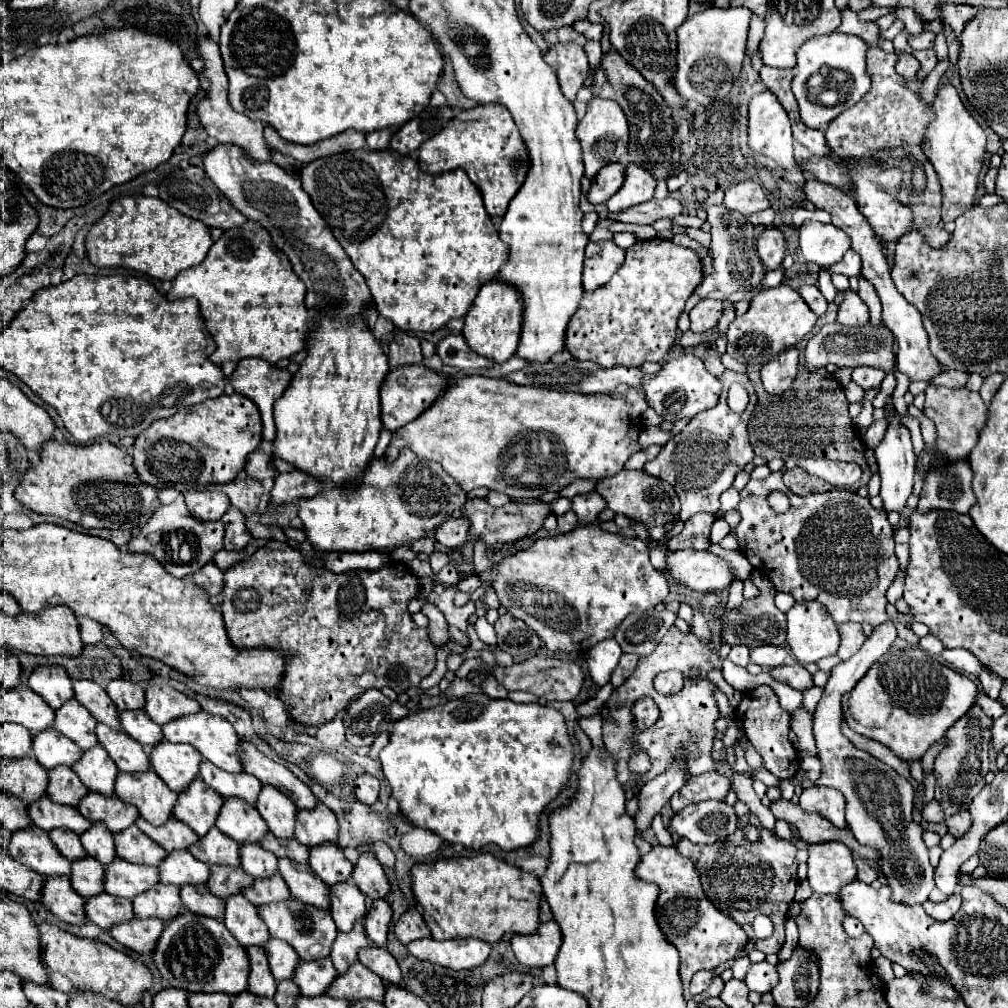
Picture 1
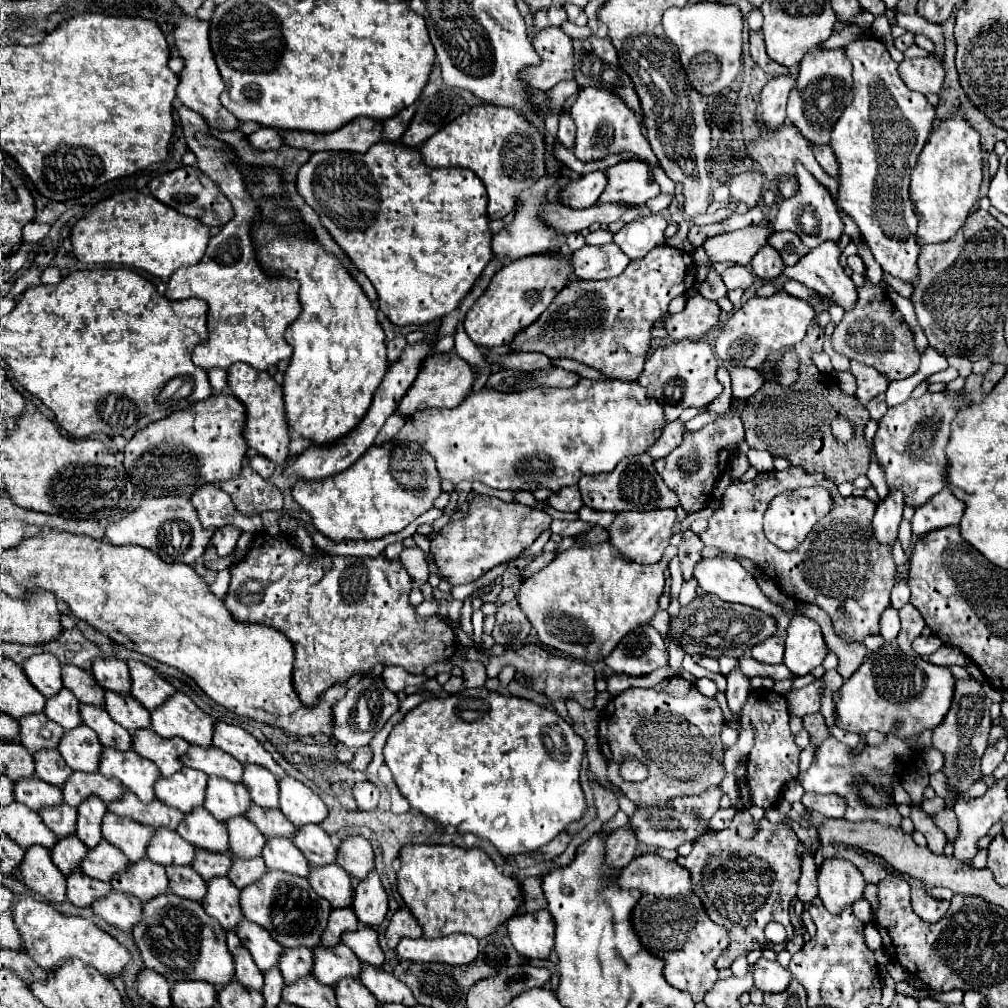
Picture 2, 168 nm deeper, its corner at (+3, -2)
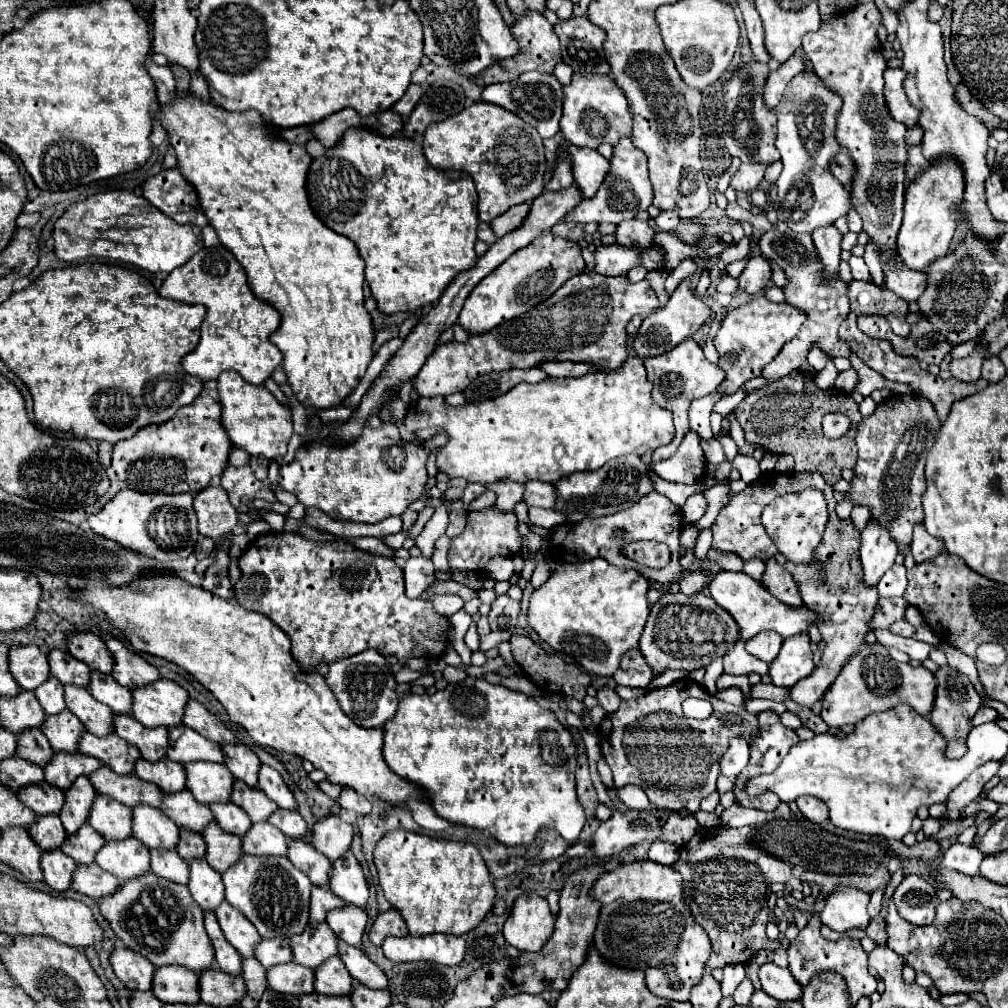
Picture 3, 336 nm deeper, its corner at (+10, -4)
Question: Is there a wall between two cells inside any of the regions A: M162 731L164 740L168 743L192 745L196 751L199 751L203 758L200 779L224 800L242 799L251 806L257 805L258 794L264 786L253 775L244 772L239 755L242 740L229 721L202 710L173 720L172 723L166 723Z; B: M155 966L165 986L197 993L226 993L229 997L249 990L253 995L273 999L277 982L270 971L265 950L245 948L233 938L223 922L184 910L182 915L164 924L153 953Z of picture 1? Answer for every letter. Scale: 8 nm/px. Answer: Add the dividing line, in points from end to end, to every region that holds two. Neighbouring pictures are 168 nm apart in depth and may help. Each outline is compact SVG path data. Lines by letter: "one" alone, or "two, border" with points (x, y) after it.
A: two, border (203, 759), (209, 760), (216, 766), (229, 772), (243, 772)
B: two, border (247, 948), (246, 952), (249, 960), (248, 989)

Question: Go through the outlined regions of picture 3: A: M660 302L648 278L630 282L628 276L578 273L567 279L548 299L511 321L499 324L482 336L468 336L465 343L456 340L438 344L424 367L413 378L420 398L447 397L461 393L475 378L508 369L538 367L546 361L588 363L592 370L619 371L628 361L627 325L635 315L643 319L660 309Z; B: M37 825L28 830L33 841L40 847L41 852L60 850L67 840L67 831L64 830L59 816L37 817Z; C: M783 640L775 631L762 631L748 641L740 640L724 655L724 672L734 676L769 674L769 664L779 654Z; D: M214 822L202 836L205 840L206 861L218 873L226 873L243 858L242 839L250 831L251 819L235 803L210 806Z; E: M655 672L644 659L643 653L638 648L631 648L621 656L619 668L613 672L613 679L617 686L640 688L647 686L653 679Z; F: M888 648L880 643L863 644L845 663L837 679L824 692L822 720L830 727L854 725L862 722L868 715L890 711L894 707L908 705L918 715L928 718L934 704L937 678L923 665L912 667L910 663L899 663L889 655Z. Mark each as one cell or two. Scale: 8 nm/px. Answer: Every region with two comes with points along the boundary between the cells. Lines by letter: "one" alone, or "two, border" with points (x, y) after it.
A: one
B: one
C: two, border (744, 641), (745, 648), (751, 654), (768, 664)
D: two, border (214, 822), (224, 832), (241, 839)
E: one
F: one

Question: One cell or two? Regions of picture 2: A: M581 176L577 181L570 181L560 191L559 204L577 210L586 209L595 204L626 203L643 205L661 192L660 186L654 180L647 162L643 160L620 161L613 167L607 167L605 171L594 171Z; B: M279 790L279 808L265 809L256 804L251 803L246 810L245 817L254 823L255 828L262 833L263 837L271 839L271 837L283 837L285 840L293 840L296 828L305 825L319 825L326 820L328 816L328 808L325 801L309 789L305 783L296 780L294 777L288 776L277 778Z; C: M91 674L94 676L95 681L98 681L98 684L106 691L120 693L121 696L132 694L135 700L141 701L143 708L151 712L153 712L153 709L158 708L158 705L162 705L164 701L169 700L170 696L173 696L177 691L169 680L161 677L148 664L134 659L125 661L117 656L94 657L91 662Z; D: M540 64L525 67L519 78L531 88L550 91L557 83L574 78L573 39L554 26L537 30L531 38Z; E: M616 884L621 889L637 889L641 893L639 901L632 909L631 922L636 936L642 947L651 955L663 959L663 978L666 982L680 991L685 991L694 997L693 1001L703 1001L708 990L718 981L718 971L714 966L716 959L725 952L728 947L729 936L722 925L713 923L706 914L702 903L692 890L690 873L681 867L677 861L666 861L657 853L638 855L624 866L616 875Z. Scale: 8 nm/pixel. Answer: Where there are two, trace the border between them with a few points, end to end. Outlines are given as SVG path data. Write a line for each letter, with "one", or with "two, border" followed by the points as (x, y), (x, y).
A: two, border (605, 171), (605, 186), (597, 197), (597, 203)
B: two, border (279, 807), (279, 810), (295, 828)
C: two, border (127, 661), (126, 664), (131, 680), (131, 693)
D: one
E: one

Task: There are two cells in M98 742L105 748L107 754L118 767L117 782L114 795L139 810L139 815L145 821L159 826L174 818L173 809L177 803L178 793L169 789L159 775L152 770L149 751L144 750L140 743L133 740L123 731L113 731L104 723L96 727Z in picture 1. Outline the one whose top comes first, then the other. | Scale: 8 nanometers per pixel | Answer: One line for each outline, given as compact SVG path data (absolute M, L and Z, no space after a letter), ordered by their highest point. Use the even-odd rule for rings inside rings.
M98 723L96 734L99 744L113 759L118 771L137 774L152 770L149 751L144 750L130 735L123 731L110 730L104 723Z
M154 770L137 774L119 772L114 795L134 805L140 817L155 826L174 818L178 793L169 789Z

